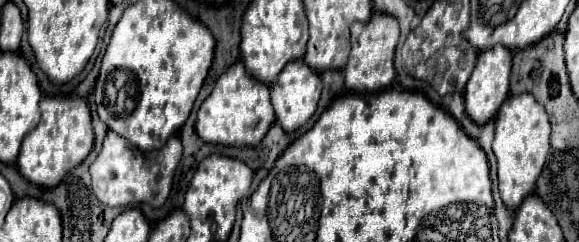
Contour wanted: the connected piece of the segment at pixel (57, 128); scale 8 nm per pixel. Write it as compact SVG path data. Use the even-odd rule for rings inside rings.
M44 96L40 100L40 110L42 110L40 126L36 126L36 130L24 138L16 164L20 174L28 182L52 188L56 186L56 182L60 182L60 178L64 178L68 170L76 168L90 154L94 144L94 130L90 108L84 98Z

